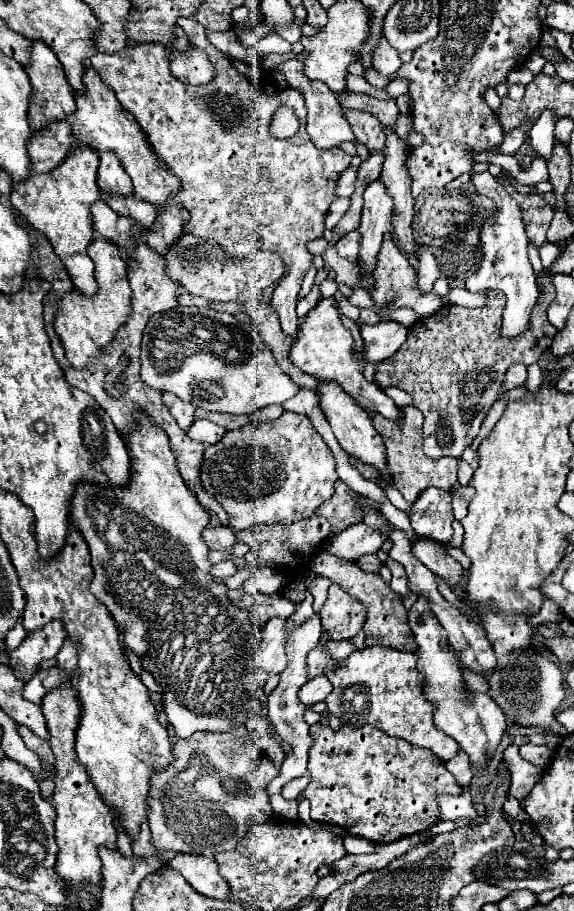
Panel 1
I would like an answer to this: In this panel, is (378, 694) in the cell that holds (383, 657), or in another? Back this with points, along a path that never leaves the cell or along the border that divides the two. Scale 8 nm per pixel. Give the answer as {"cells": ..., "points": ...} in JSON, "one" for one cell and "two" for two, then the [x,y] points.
{"cells":"one","points":[[379,690]]}

